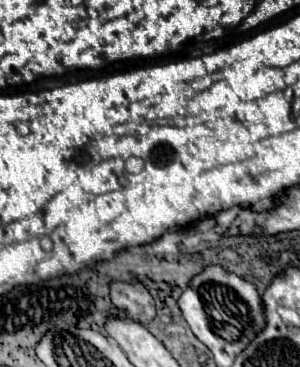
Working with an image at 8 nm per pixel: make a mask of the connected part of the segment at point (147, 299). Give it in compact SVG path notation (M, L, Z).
M113 281L109 285L109 291L111 291L113 305L117 309L123 309L133 319L147 323L155 317L155 301L143 283L139 283L139 281L135 281L135 283Z

